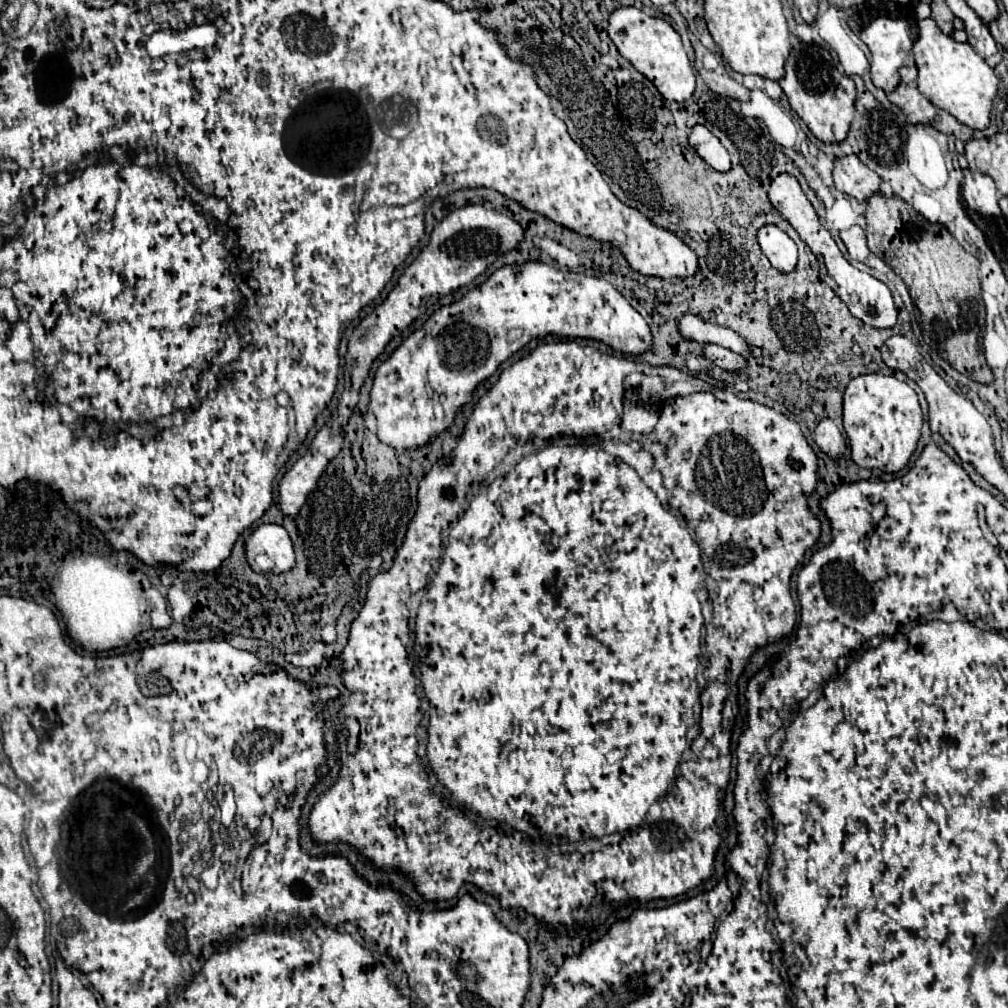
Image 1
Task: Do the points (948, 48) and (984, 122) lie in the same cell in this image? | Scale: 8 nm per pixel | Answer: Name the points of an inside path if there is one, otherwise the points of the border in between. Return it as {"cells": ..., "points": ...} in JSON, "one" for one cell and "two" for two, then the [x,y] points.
{"cells":"one","points":[[964,85]]}

